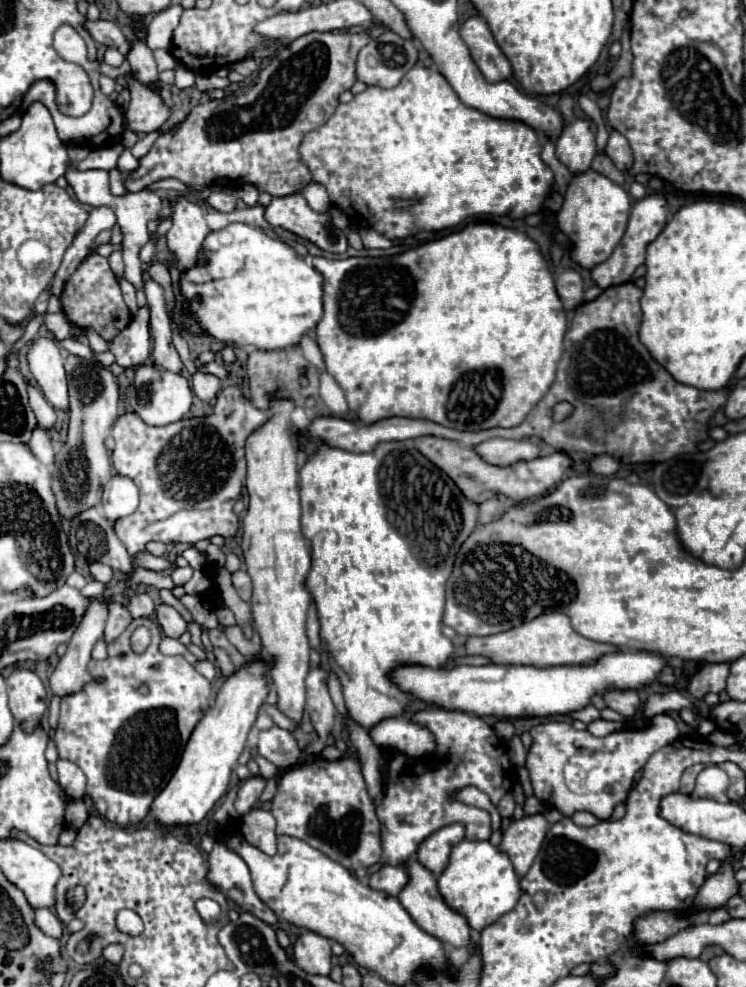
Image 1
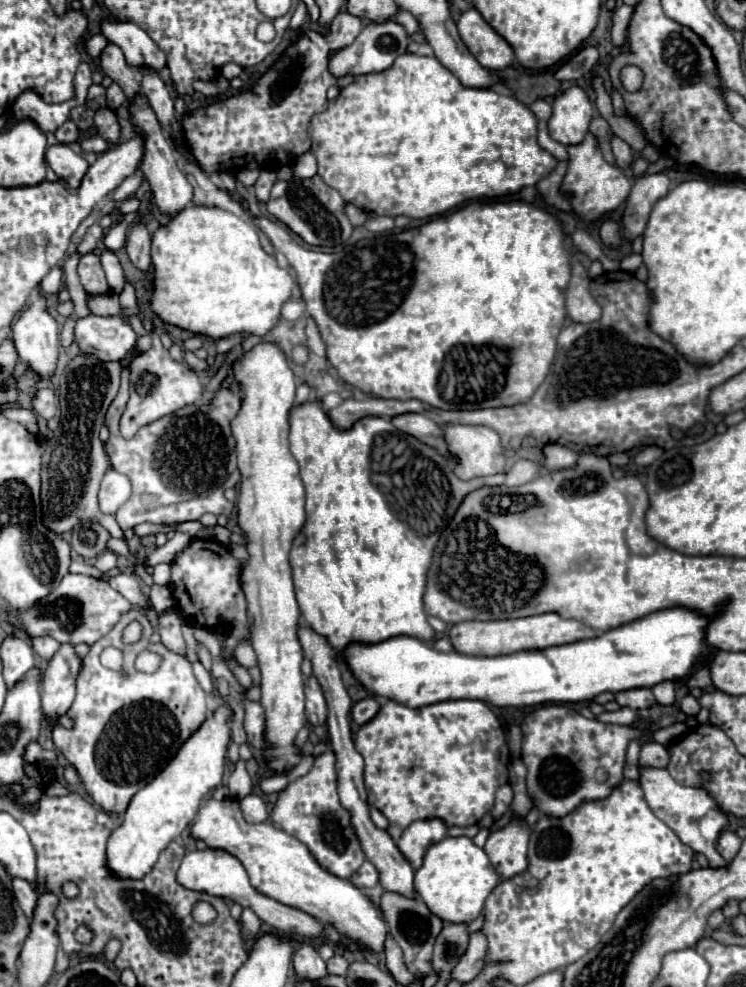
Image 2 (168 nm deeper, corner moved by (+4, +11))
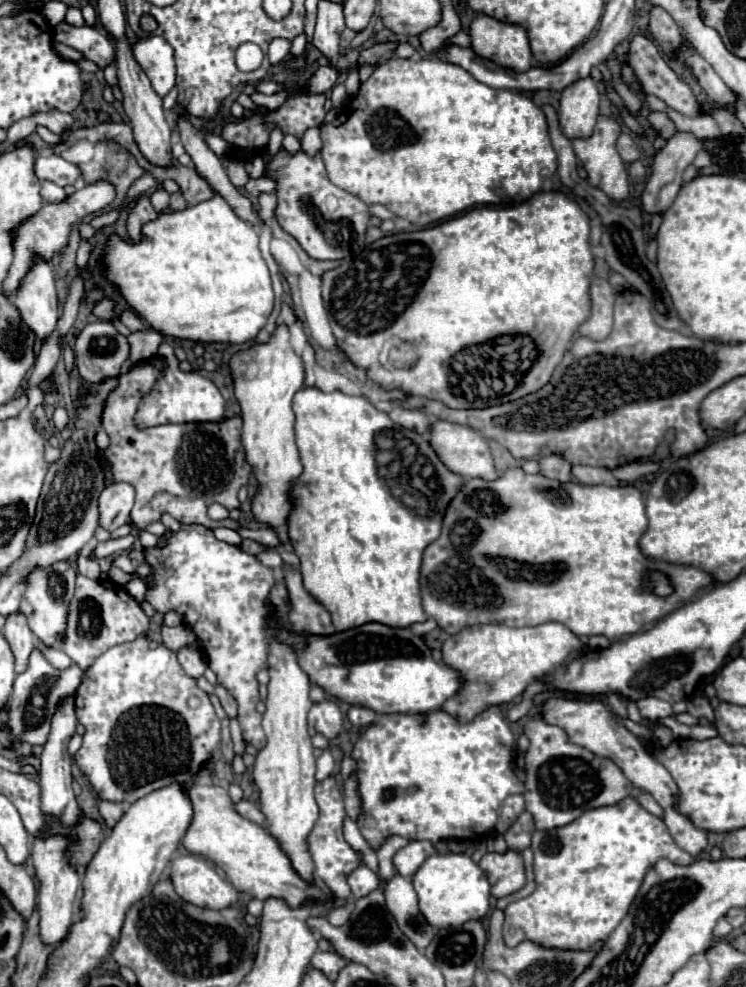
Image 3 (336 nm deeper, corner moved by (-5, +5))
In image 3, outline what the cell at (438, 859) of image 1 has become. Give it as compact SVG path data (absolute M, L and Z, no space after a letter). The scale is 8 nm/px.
M408 842L404 848L400 848L394 858L392 858L392 864L396 868L396 872L400 876L414 876L414 872L420 868L420 864L430 856L434 854L434 846L430 842Z

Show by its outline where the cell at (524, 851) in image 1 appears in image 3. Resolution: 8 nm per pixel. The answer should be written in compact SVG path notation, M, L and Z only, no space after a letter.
M508 850L506 854L484 854L478 866L482 866L482 870L486 870L486 878L490 878L490 894L494 898L514 894L526 884L524 862L518 852Z

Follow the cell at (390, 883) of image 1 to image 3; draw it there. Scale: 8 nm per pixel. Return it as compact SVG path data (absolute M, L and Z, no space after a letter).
M358 866L358 870L350 872L348 886L350 886L354 898L362 898L378 888L378 876L372 870L368 870L366 866Z

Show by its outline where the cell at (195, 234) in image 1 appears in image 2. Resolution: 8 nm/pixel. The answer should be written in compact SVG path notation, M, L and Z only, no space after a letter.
M137 96L131 106L129 106L129 112L131 112L131 120L135 124L135 128L145 136L145 160L141 162L141 170L151 186L151 192L153 192L153 200L157 204L157 208L161 210L161 214L167 214L167 216L175 216L179 214L183 208L187 208L191 202L193 202L193 186L187 182L185 174L177 168L177 162L175 162L175 148L169 144L169 140L165 138L163 130L161 130L161 124L157 122L155 118L155 112L151 110L151 106L147 104L145 98Z

